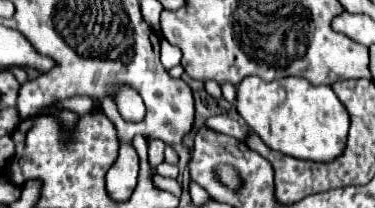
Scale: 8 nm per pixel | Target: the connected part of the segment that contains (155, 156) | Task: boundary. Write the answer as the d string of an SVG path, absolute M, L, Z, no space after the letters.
M149 140L149 164L157 168L163 162L163 148L165 144L161 140Z

